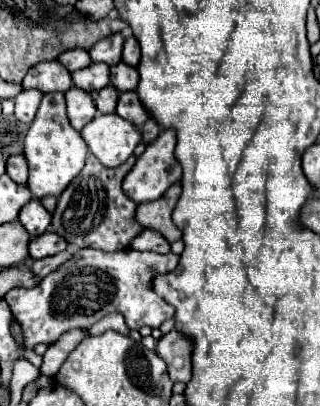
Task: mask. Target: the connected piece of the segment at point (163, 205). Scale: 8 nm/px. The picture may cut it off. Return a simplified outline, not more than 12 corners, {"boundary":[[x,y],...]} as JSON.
{"boundary":[[181,185],[161,199],[137,205],[137,223],[161,233],[169,243],[181,239],[171,221]]}

